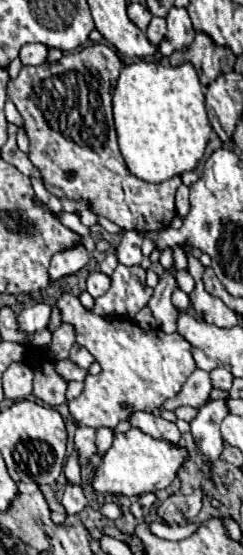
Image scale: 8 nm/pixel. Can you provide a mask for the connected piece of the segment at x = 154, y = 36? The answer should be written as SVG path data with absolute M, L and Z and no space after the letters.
M153 17L145 33L147 33L147 39L149 39L151 43L159 45L159 41L165 37L165 31L167 31L167 27L165 27L165 19L161 19L161 17Z

